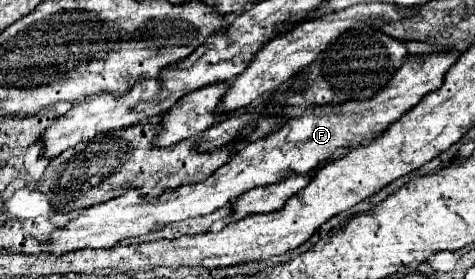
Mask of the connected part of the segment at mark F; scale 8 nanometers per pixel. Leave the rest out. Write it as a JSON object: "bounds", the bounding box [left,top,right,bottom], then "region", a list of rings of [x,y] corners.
{"bounds":[46,50,458,256],"region":[[[458,50],[428,54],[426,58],[410,56],[404,66],[390,78],[390,82],[378,90],[372,98],[366,100],[350,100],[340,106],[314,106],[306,108],[304,114],[290,118],[282,128],[272,132],[270,136],[246,144],[234,158],[230,158],[220,170],[216,170],[210,178],[200,184],[180,186],[180,190],[170,190],[156,198],[156,202],[144,202],[136,190],[128,190],[122,196],[96,204],[76,218],[72,218],[64,228],[56,228],[46,240],[46,250],[50,254],[62,256],[66,252],[84,250],[84,248],[112,248],[120,244],[120,240],[132,236],[144,236],[164,224],[180,222],[184,218],[210,214],[228,202],[234,202],[240,194],[266,184],[276,184],[290,174],[312,174],[322,168],[324,162],[330,162],[338,156],[338,150],[346,152],[352,146],[360,146],[376,136],[380,136],[390,124],[402,118],[410,108],[414,108],[422,96],[434,92],[442,86],[444,74],[456,62]]]}

